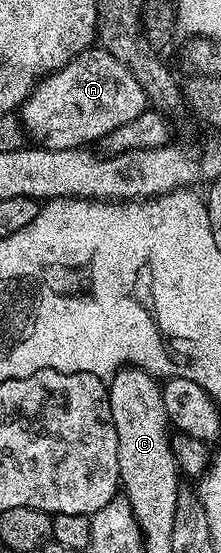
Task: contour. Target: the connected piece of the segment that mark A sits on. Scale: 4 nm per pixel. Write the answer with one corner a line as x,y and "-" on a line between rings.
90,46
57,72
42,76
19,109
26,133
38,145
51,150
67,150
99,142
111,130
127,126
147,110
143,86
135,82
131,70
100,46

